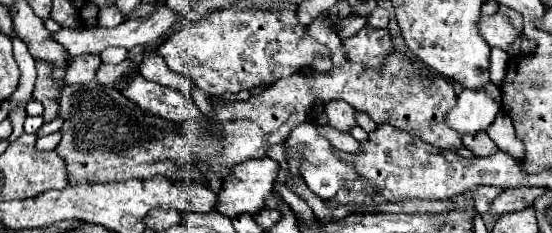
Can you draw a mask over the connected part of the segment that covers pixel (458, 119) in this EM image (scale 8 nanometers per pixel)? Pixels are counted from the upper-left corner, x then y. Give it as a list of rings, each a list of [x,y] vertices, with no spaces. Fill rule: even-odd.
[[[494,83],[478,91],[464,89],[458,95],[456,105],[446,113],[446,125],[450,125],[450,129],[454,129],[460,137],[474,135],[478,131],[486,131],[500,109],[502,93]]]

